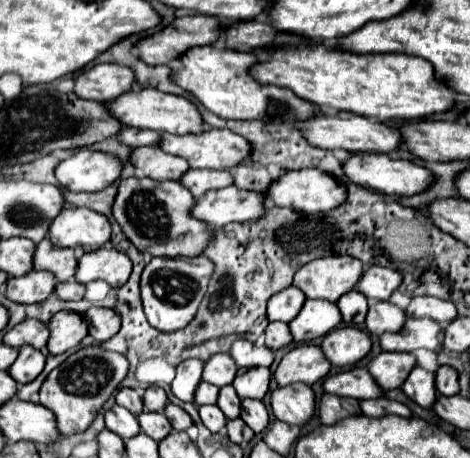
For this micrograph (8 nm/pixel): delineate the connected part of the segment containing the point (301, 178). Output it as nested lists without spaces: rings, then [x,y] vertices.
[[[303,168],[303,170],[295,170],[295,172],[285,172],[281,178],[273,180],[263,194],[267,194],[267,200],[273,200],[273,204],[279,208],[285,206],[285,208],[297,210],[301,214],[315,214],[315,212],[327,212],[327,210],[337,208],[345,200],[347,190],[333,176],[329,176],[317,168]]]

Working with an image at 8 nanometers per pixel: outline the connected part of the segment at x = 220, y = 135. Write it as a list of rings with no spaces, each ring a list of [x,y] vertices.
[[[209,128],[201,134],[185,134],[185,136],[175,136],[175,134],[161,134],[159,148],[167,154],[181,156],[189,162],[189,168],[211,168],[211,170],[223,170],[229,166],[239,164],[249,156],[249,142],[241,138],[239,134],[231,130],[219,130],[219,128]]]

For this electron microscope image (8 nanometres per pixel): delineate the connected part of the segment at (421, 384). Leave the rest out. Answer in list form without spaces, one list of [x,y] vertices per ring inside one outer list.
[[[415,366],[415,370],[411,370],[411,374],[407,376],[407,380],[403,382],[401,388],[413,402],[417,402],[423,408],[429,408],[435,402],[433,376],[435,376],[435,372]]]

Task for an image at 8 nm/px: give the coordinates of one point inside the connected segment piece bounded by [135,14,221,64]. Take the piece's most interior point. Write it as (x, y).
(184, 32)

